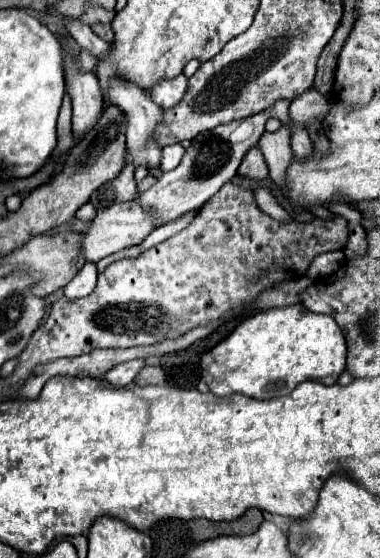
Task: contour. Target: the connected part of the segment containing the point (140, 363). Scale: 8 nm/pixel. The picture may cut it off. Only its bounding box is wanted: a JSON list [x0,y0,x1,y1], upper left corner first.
[104,358,146,386]

